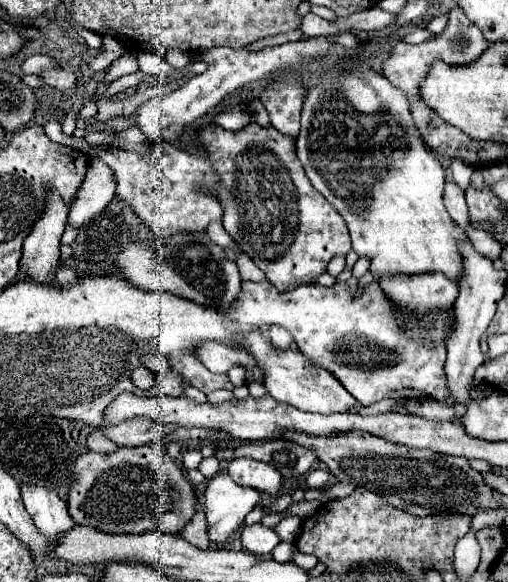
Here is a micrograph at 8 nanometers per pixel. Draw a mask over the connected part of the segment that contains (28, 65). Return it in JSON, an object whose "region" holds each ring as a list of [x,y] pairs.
{"region":[[[31,55],[29,59],[25,59],[21,63],[23,67],[23,73],[31,73],[31,75],[37,75],[41,73],[41,69],[51,69],[51,67],[57,67],[57,61],[47,57],[47,55]]]}

